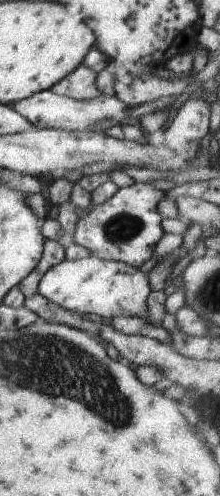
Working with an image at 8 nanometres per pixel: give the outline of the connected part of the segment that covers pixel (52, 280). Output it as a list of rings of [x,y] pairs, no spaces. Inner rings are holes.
[[[97,257],[63,260],[43,274],[38,291],[49,301],[70,313],[101,315],[101,317],[139,317],[151,325],[147,298],[150,286],[147,275],[140,268]]]

